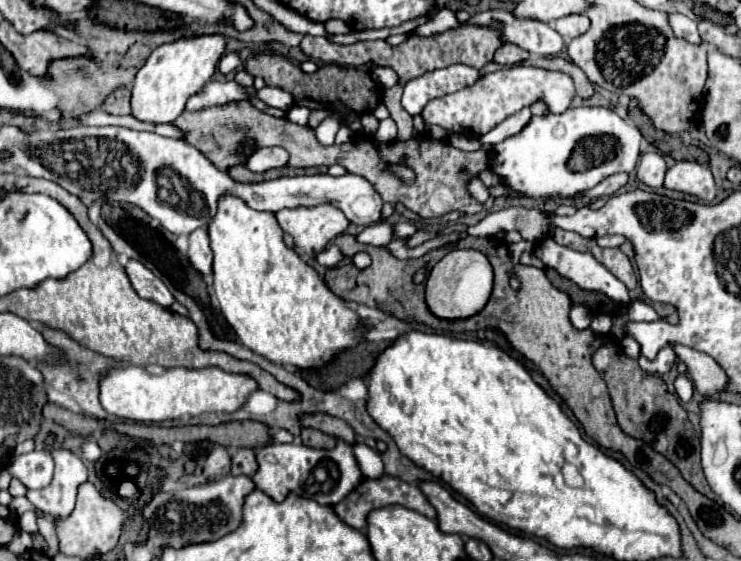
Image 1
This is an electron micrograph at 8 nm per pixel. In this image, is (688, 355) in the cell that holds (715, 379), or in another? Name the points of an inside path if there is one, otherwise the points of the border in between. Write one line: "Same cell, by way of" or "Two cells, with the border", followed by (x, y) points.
Same cell, by way of (702, 368)

